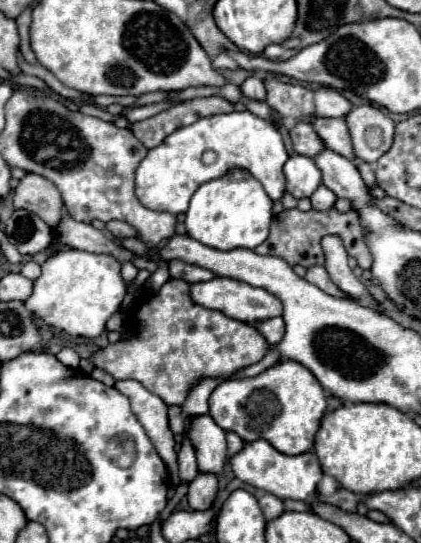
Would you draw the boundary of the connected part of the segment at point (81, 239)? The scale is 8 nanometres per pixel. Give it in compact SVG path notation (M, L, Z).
M66 214L66 218L62 218L62 226L58 226L58 230L54 230L54 238L58 242L66 244L68 248L86 250L86 252L92 252L92 254L110 254L118 262L128 262L128 260L134 260L138 256L138 254L118 246L114 240L106 238L92 224L76 222L68 214Z

